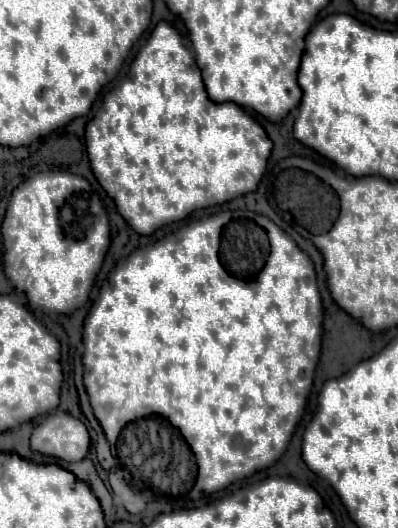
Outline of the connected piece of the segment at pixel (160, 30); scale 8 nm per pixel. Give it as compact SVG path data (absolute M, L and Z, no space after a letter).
M160 22L154 28L150 40L146 42L146 46L134 58L134 62L130 66L130 72L128 72L128 78L124 80L124 84L118 86L118 88L114 88L112 92L108 92L104 96L100 112L96 112L96 116L86 124L86 152L88 152L92 174L96 176L98 184L106 190L106 194L114 200L118 214L140 236L150 236L156 230L164 228L166 224L172 224L176 220L184 220L194 210L216 206L216 204L224 204L228 200L234 200L238 196L244 196L244 194L256 190L256 186L258 186L258 182L260 182L260 178L262 178L262 174L266 170L266 162L268 162L270 150L272 150L272 142L268 140L264 128L252 116L248 116L240 106L236 106L232 102L214 104L214 102L208 100L208 94L206 94L202 78L200 78L200 68L196 66L196 60L194 60L192 52L184 46L182 36L170 24L166 24L166 22Z

